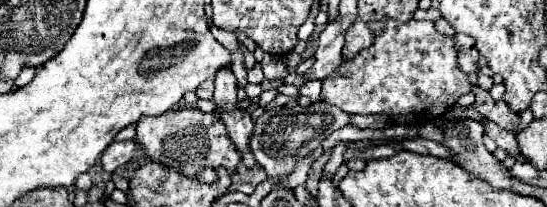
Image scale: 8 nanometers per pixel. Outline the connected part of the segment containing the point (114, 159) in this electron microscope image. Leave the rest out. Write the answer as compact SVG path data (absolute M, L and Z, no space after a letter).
M125 140L125 142L113 142L105 152L103 152L103 170L115 172L117 166L127 164L135 154L139 152L139 142L137 140Z

